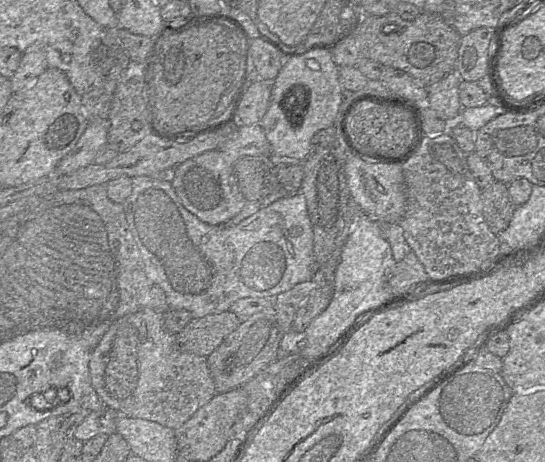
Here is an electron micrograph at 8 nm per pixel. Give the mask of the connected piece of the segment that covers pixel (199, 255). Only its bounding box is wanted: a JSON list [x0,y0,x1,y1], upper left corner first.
[122,178,316,318]

